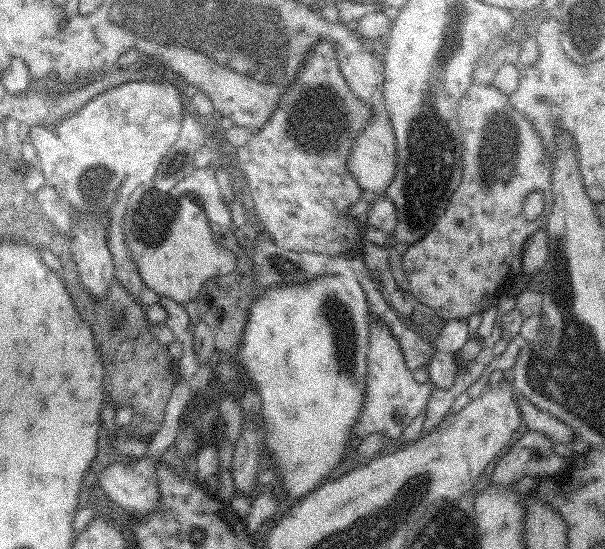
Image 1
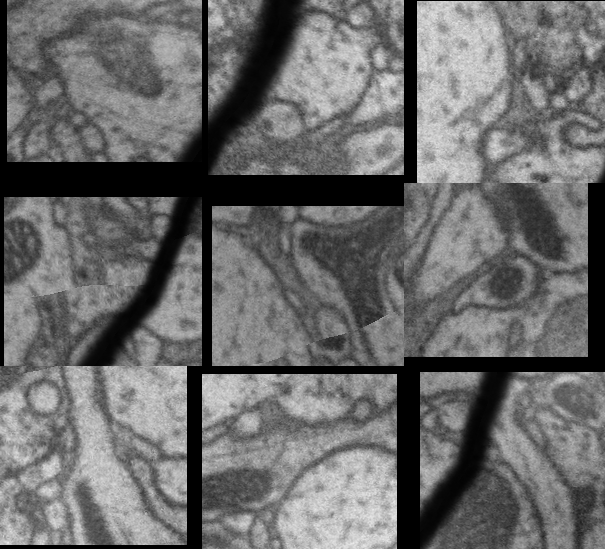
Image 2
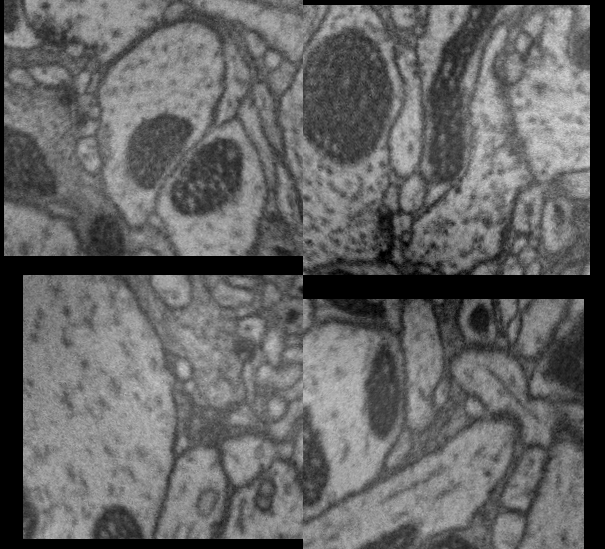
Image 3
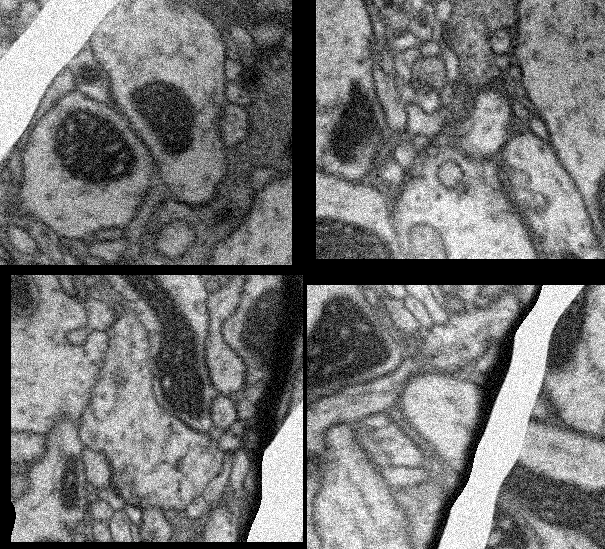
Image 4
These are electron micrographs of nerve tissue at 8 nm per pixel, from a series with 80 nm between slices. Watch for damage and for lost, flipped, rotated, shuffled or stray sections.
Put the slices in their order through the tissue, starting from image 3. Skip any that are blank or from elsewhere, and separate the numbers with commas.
3, 4, 1, 2

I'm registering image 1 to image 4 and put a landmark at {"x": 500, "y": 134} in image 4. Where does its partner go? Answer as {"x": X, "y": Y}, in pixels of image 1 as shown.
{"x": 132, "y": 505}

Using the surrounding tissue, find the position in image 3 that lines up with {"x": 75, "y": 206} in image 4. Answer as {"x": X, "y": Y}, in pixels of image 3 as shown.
{"x": 222, "y": 238}

